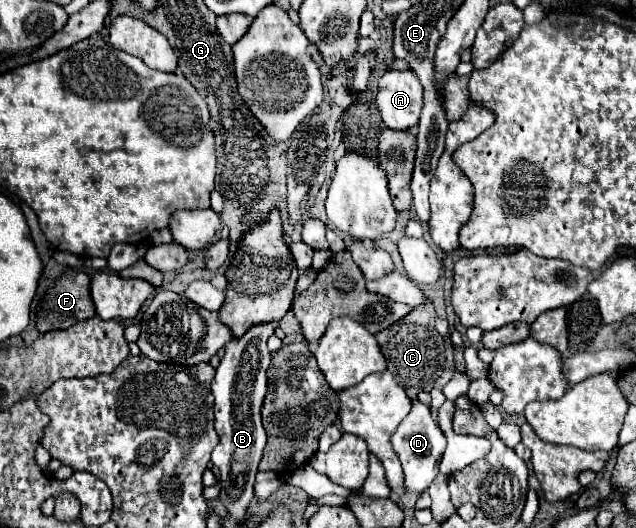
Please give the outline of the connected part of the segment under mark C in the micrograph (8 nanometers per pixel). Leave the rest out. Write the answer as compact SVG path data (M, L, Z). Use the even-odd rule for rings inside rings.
M427 303L425 307L413 309L403 321L397 321L389 331L379 331L377 335L381 353L387 359L387 367L395 373L395 379L399 385L403 385L405 393L415 399L419 391L431 391L439 375L443 373L445 363L445 349L443 339L435 331L435 309L433 303Z

